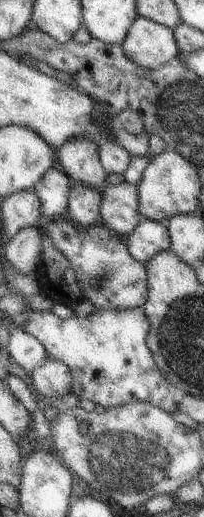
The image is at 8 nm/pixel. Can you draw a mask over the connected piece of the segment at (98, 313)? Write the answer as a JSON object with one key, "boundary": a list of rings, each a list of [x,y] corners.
{"boundary":[[[95,306],[93,315],[86,319],[79,318],[74,313],[71,318],[62,320],[53,312],[28,312],[28,318],[23,328],[45,346],[49,358],[62,361],[69,366],[72,373],[72,393],[79,400],[89,399],[105,408],[143,401],[152,403],[167,413],[177,410],[178,396],[174,390],[170,390],[168,381],[164,378],[160,367],[157,367],[155,358],[146,344],[150,323],[144,308],[106,310]]]}

